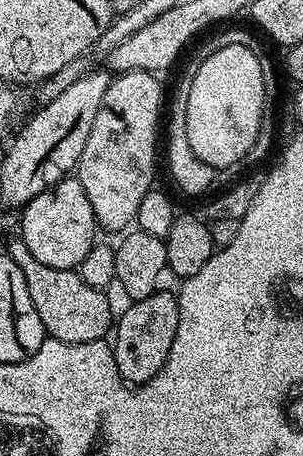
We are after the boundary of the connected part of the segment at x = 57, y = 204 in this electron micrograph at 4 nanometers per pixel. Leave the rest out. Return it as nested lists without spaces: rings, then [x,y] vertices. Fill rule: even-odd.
[[[68,175],[55,185],[50,185],[41,191],[41,195],[22,206],[22,213],[21,239],[25,247],[29,247],[29,255],[33,255],[37,263],[45,263],[45,267],[78,270],[89,247],[97,244],[93,207],[89,207],[89,195],[85,195],[85,187],[81,187],[78,176]]]

